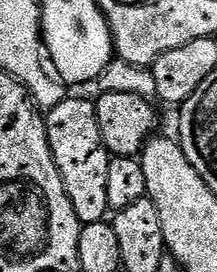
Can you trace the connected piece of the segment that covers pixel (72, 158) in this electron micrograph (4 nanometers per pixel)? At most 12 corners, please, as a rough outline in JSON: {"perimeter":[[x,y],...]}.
{"perimeter":[[95,100],[47,110],[50,151],[81,226],[105,220],[112,157]]}

